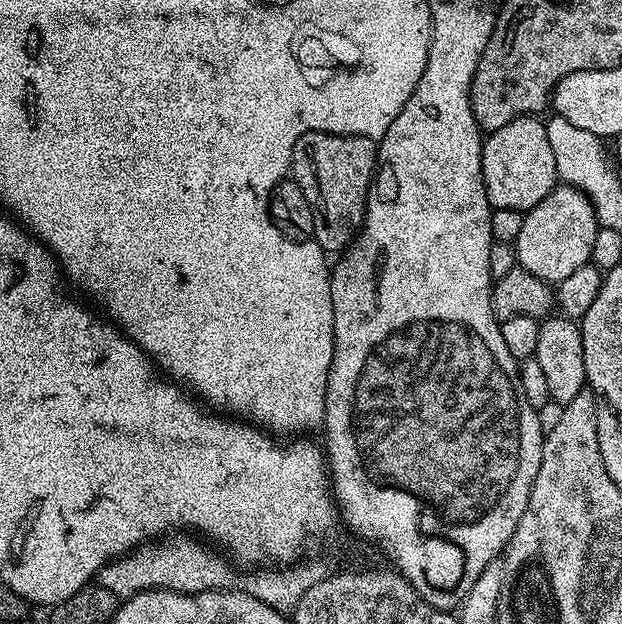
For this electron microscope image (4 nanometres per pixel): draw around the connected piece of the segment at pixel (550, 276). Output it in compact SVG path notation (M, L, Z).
M557 184L538 207L524 214L522 231L514 243L516 264L538 279L558 283L591 262L597 230L596 212L588 196L572 185Z

